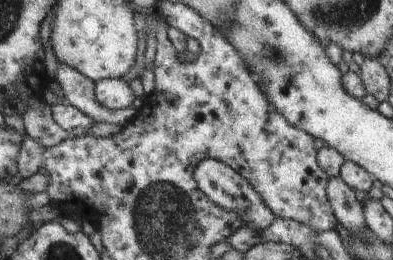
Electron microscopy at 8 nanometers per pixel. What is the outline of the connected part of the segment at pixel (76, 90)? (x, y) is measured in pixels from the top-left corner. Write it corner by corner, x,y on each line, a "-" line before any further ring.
51,56
53,79
65,92
68,104
78,107
94,122
118,124
122,128
136,117
136,108
112,110
105,107
98,99
96,83
90,77
73,69
70,65
56,62

